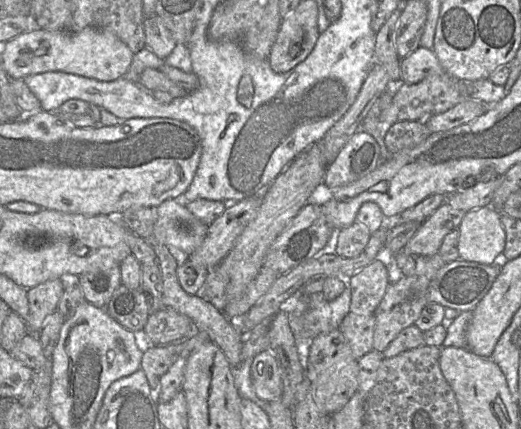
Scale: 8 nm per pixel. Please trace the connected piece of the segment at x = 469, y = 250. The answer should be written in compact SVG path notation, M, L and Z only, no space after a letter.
M485 206L467 211L458 227L459 259L492 265L505 247L500 211Z

